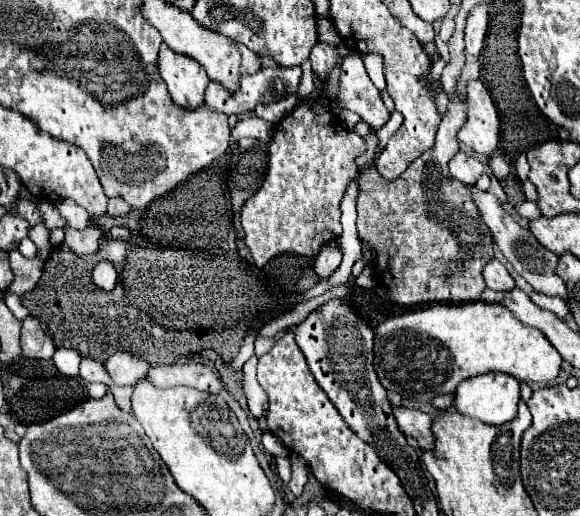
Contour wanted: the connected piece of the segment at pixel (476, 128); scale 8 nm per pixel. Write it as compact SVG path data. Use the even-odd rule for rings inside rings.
M468 80L466 84L466 122L458 132L458 140L480 156L490 156L498 148L500 116L480 80Z

